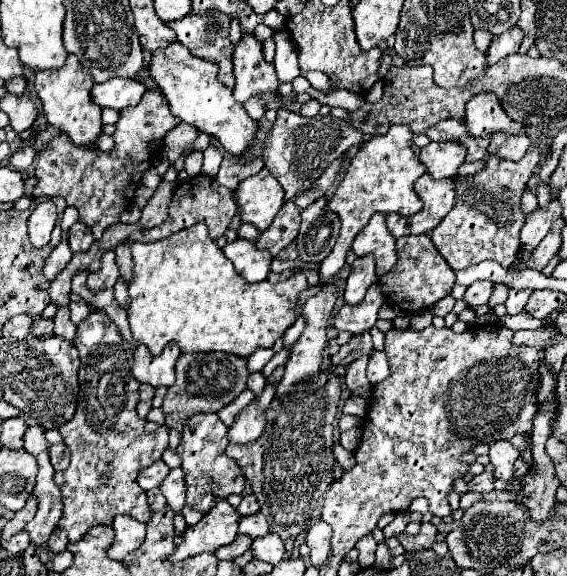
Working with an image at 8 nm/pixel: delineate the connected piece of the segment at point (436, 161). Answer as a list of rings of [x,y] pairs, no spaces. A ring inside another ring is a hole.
[[[429,143],[421,149],[419,159],[433,179],[445,179],[457,175],[465,153],[465,147],[459,143]]]

